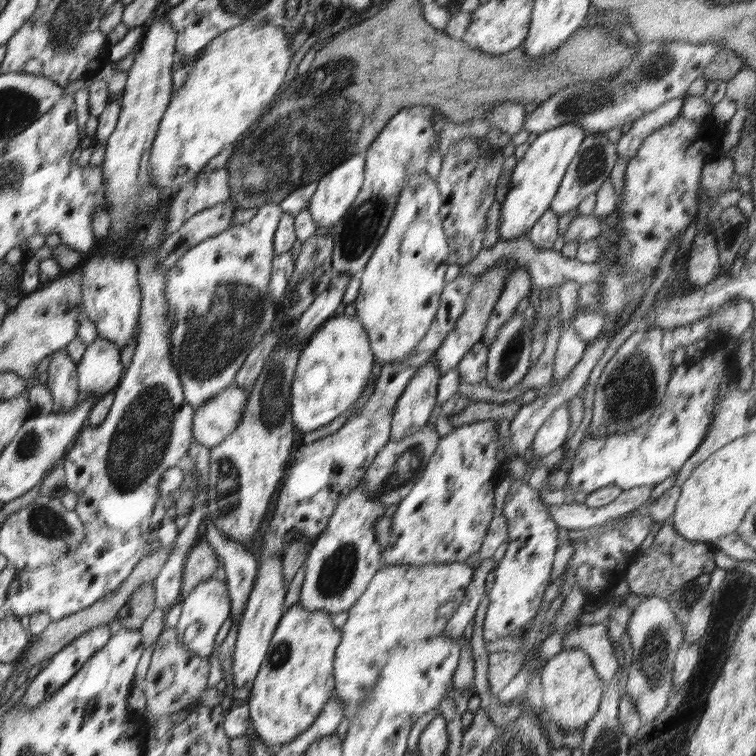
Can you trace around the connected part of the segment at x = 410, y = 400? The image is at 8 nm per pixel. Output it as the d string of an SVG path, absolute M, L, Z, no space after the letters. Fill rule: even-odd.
M432 357L413 374L394 407L390 441L406 438L428 424L437 403L440 377Z

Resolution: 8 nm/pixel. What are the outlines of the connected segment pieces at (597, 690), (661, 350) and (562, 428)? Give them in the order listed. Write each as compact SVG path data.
M564 649L550 658L539 670L542 685L544 717L554 720L567 733L583 731L588 721L598 712L607 684L597 676L592 661L584 649Z
M736 298L724 303L715 313L678 328L641 328L616 350L608 360L594 393L591 435L609 437L614 433L625 433L637 429L652 416L662 400L666 383L670 378L672 354L679 348L686 350L694 342L707 337L711 332L721 334L728 331L732 338L740 337L753 321L753 304Z
M567 403L555 410L538 429L531 442L531 454L536 460L544 458L553 450L564 445L570 426Z

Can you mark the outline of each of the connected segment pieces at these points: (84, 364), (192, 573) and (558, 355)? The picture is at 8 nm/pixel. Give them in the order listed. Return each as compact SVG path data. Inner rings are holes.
M96 335L84 355L77 362L77 383L79 392L93 392L100 399L114 390L123 375L120 351L111 340Z
M198 543L187 553L182 578L182 596L187 597L198 584L212 579L217 570L217 555L209 543Z
M572 325L567 326L559 336L553 366L552 386L558 384L573 369L573 366L582 358L588 344L578 338Z

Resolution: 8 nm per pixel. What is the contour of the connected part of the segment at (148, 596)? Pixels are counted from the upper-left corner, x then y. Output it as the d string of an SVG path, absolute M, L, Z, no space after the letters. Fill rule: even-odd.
M145 584L136 592L132 592L130 600L116 614L122 629L139 630L144 621L155 609L155 586Z

